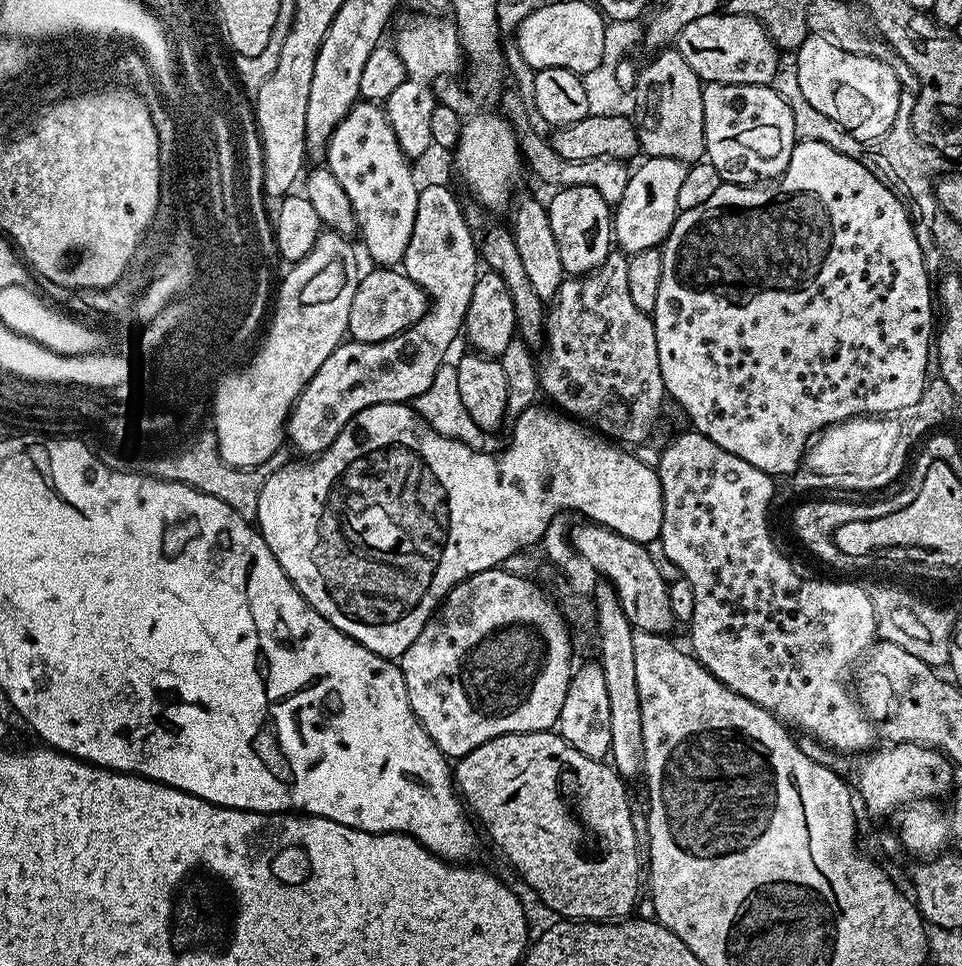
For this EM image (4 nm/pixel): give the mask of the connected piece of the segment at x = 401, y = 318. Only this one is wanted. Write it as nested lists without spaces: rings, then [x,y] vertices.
[[[376,266],[373,272],[365,271],[358,282],[358,290],[354,290],[354,302],[350,302],[350,318],[347,335],[357,344],[373,344],[386,338],[394,338],[399,332],[406,331],[422,314],[426,314],[429,298],[424,289],[418,287],[405,272],[392,266]]]

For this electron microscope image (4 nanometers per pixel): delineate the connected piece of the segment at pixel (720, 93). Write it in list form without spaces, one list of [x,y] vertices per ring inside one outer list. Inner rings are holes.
[[[705,83],[703,90],[704,150],[721,181],[752,186],[759,176],[779,178],[798,142],[791,106],[767,84]]]

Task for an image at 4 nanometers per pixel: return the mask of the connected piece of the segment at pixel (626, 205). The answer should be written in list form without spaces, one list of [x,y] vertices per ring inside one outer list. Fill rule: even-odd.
[[[649,156],[643,162],[631,169],[626,190],[614,204],[614,244],[628,256],[663,245],[677,218],[678,190],[688,173],[685,161],[674,158]]]

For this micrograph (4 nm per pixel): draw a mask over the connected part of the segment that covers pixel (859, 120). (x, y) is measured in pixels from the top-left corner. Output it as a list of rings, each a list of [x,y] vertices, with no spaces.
[[[818,32],[809,33],[794,56],[798,87],[806,101],[830,121],[853,133],[858,141],[877,143],[897,125],[904,94],[898,77],[887,63],[868,55],[846,52]]]

